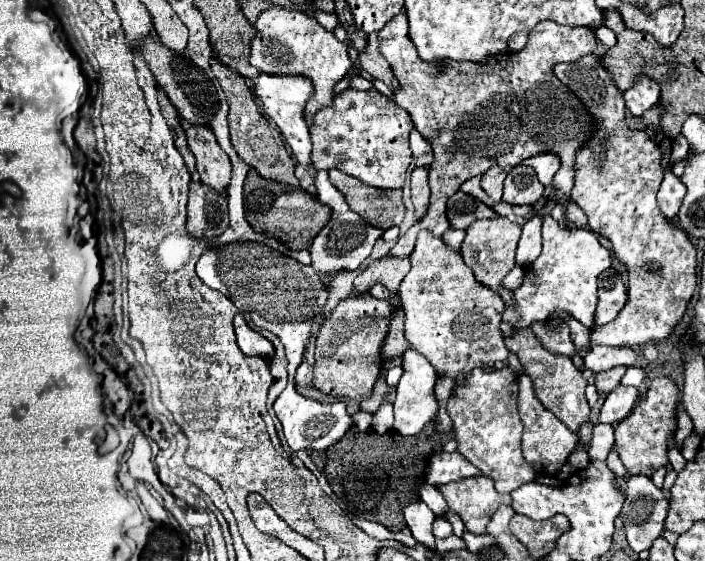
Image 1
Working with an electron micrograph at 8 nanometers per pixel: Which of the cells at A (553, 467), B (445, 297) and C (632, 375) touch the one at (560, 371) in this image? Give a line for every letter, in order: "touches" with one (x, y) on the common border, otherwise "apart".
A: touches (547, 408)
B: touches (506, 345)
C: apart

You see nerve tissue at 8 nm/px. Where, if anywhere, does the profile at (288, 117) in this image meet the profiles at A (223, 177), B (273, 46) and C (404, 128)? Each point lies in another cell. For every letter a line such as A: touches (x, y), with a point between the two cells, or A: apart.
A: apart
B: touches (297, 75)
C: touches (312, 146)

